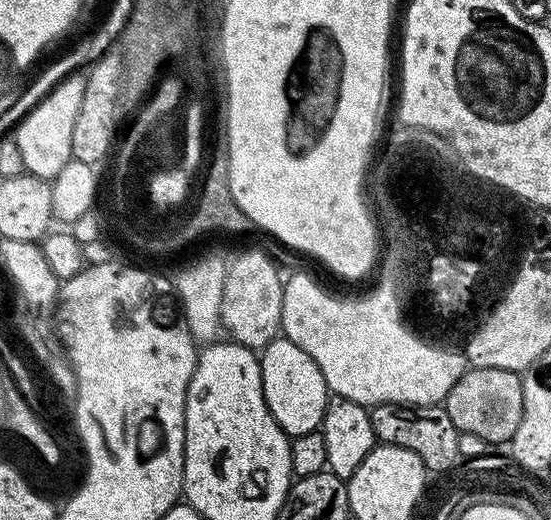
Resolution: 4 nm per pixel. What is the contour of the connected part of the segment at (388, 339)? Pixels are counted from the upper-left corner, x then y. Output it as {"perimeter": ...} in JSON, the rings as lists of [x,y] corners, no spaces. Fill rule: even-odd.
{"perimeter":[[[297,272],[284,281],[283,310],[281,311],[281,332],[284,339],[295,342],[323,370],[330,393],[334,397],[366,406],[374,404],[435,404],[444,401],[446,394],[455,386],[467,367],[467,361],[460,351],[448,352],[420,340],[410,325],[397,324],[397,312],[381,308],[377,296],[372,292],[363,296],[332,296],[320,288],[305,272]]]}

